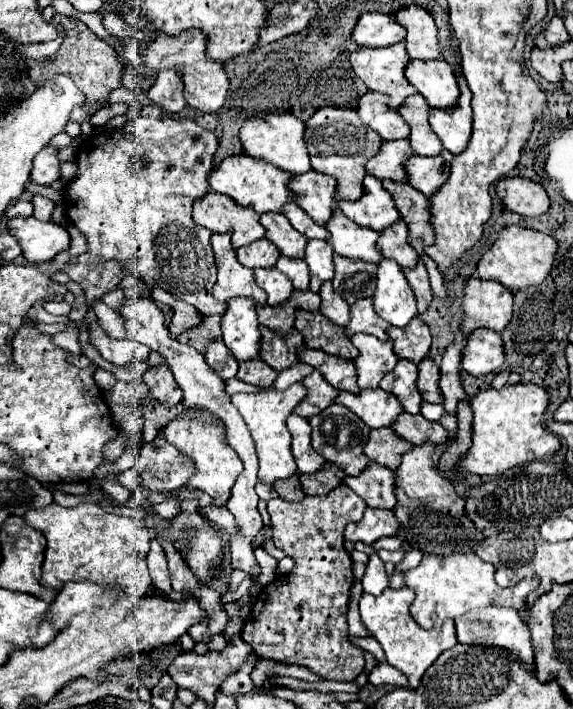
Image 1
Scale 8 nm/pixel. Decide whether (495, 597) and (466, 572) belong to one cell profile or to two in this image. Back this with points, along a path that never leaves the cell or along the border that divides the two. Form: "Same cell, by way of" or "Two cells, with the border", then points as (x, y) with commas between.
Same cell, by way of (483, 582)

